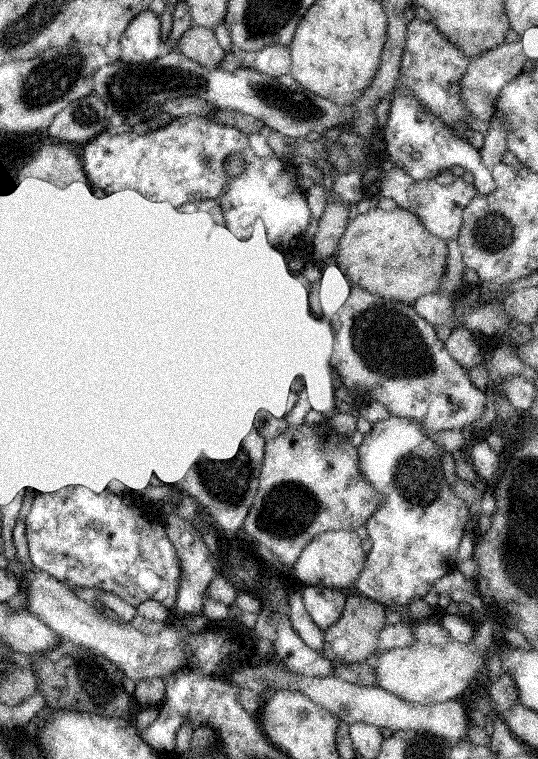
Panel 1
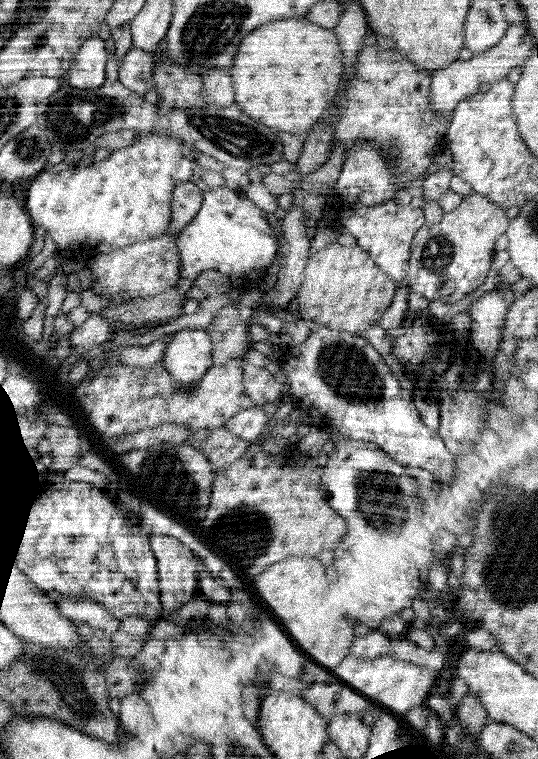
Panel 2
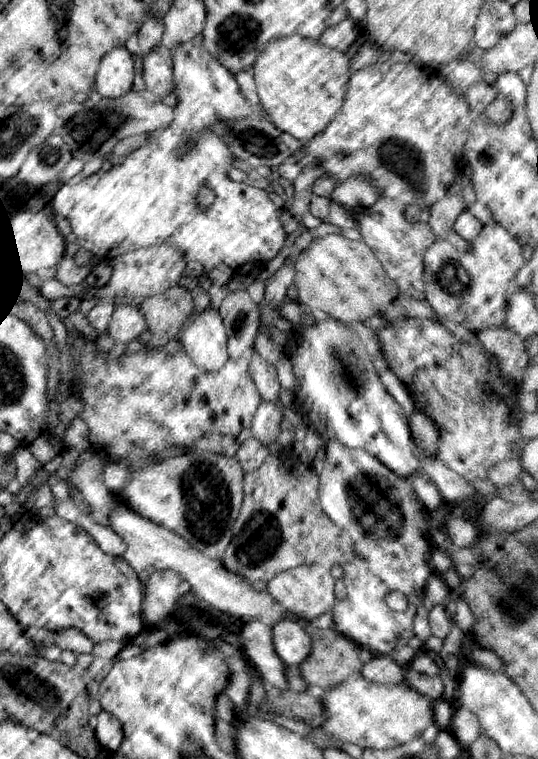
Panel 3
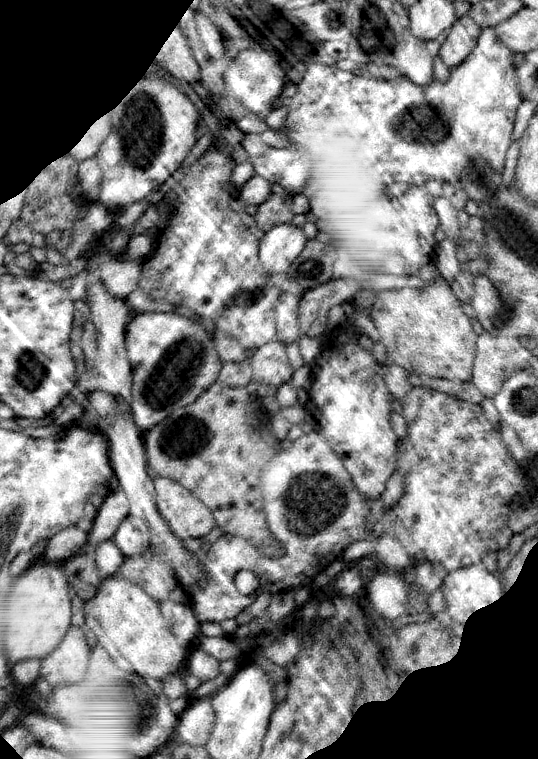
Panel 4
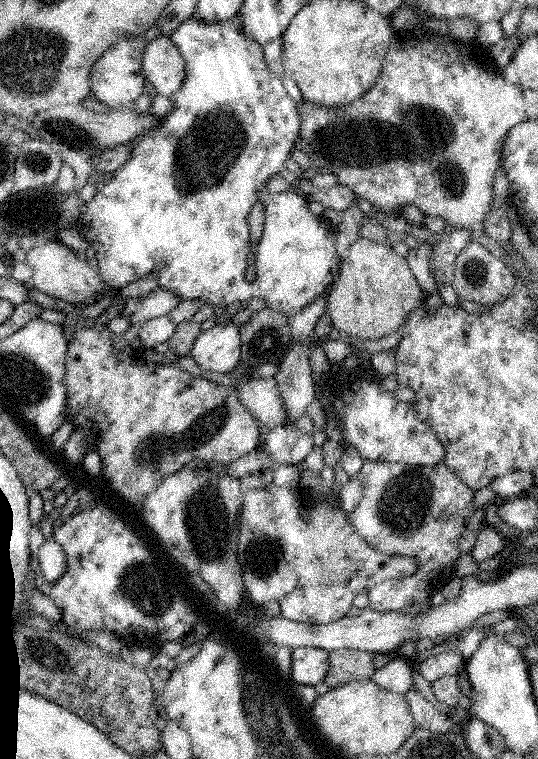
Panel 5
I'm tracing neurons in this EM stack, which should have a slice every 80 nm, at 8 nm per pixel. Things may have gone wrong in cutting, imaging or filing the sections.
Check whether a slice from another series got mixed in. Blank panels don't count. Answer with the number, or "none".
none

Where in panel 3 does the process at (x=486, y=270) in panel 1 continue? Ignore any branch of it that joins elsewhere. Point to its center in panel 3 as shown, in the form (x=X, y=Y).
(x=472, y=290)

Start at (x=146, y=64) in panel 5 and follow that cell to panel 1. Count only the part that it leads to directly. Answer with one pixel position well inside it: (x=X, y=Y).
(x=199, y=44)

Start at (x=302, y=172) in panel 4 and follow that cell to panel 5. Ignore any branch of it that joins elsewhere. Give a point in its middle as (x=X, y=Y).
(x=162, y=302)

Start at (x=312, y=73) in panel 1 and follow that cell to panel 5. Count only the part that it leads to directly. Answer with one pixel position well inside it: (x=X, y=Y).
(x=334, y=48)

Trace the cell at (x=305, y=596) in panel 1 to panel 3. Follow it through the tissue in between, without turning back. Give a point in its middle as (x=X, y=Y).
(x=292, y=643)

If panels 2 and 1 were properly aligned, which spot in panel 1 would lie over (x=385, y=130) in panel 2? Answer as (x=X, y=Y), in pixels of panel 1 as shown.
(x=428, y=100)

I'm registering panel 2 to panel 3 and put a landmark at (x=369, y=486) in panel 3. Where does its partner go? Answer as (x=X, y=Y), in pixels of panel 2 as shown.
(x=377, y=474)

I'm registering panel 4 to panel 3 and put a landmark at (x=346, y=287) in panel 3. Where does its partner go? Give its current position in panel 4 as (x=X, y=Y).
(x=425, y=346)

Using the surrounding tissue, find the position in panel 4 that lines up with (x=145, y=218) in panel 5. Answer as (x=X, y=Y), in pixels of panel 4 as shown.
(x=348, y=115)

